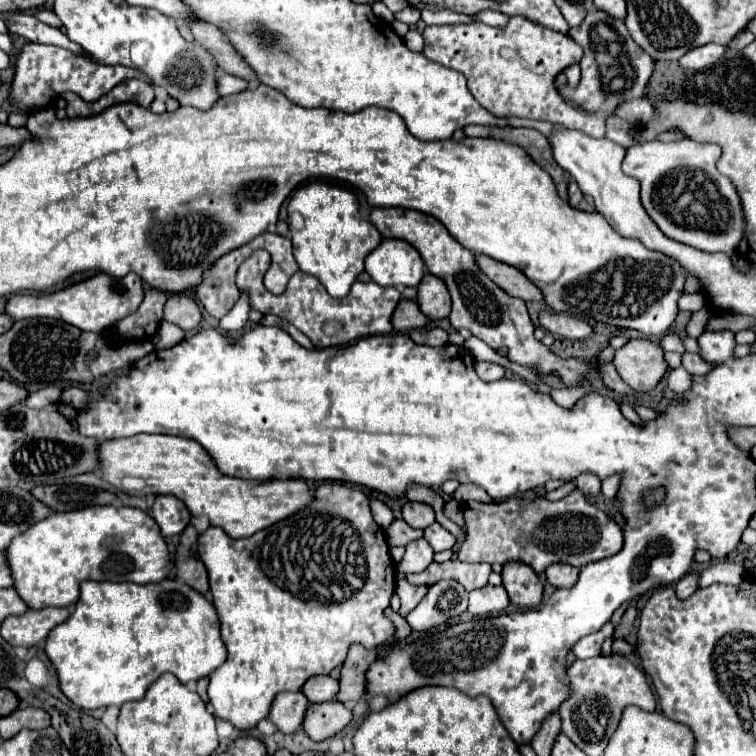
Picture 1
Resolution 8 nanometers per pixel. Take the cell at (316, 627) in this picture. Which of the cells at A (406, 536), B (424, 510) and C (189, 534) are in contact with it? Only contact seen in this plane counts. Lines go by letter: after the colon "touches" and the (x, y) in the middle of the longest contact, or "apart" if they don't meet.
A: touches (386, 538)
B: apart
C: touches (203, 562)

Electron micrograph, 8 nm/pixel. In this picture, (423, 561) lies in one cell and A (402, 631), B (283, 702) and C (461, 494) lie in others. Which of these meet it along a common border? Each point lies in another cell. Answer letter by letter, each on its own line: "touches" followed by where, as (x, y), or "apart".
A: apart
B: apart
C: apart

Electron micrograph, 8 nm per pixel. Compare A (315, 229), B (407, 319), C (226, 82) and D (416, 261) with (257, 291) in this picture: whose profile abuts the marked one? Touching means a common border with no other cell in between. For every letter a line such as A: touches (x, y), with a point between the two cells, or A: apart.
A: touches (325, 287)
B: touches (392, 314)
C: apart
D: touches (384, 286)

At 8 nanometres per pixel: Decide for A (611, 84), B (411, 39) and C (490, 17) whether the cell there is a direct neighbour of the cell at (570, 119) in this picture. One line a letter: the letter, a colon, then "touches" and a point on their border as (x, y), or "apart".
A: touches (576, 106)
B: touches (423, 41)
C: touches (494, 26)

